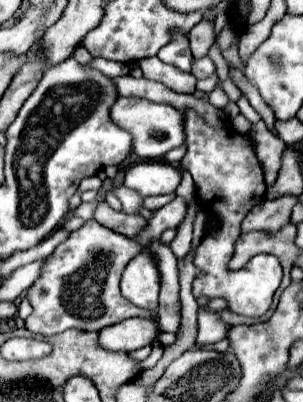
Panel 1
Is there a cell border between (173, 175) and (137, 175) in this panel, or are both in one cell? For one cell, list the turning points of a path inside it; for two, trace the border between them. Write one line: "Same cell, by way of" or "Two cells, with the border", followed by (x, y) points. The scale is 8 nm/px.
Same cell, by way of (155, 174)

